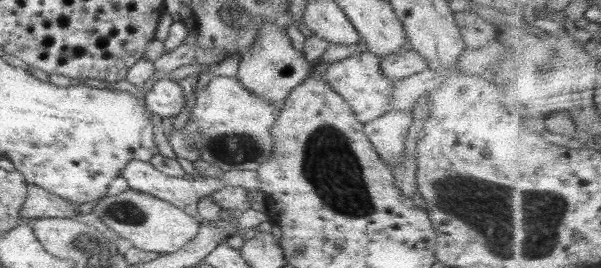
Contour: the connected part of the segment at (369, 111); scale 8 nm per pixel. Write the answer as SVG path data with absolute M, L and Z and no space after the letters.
M360 52L345 59L334 61L323 73L323 79L341 95L349 104L349 109L355 113L359 123L364 125L377 119L391 110L393 82L381 71L382 58L371 52Z

